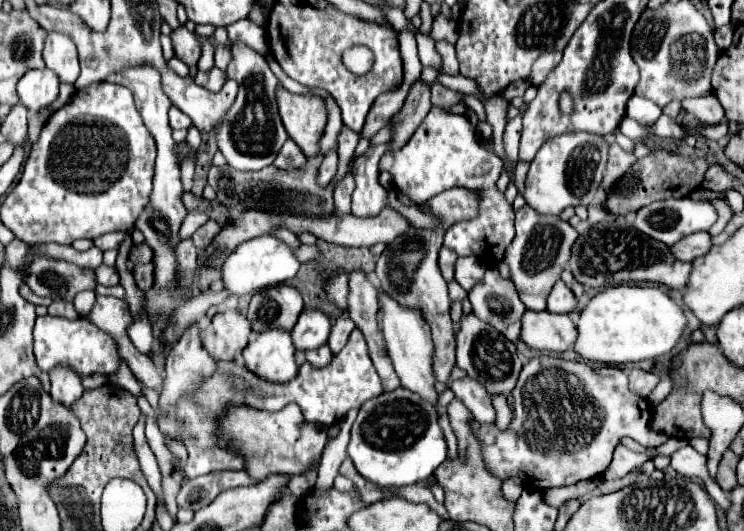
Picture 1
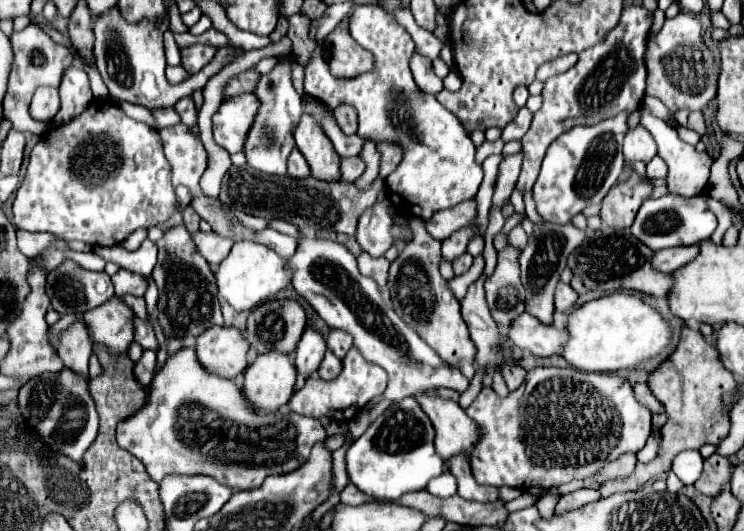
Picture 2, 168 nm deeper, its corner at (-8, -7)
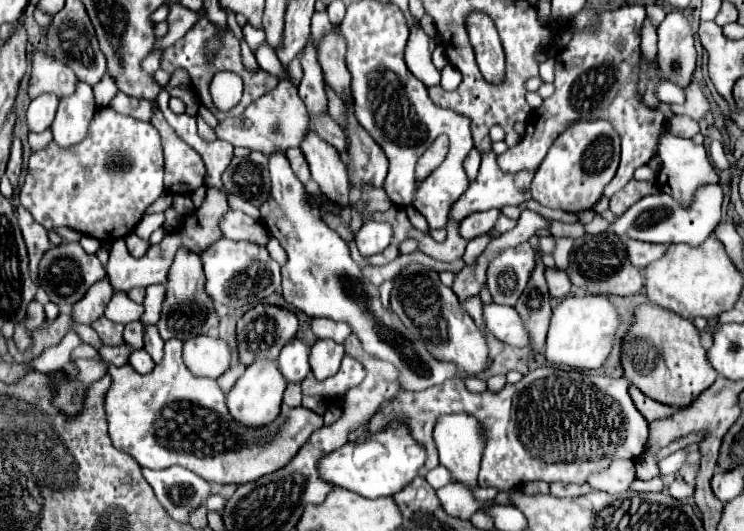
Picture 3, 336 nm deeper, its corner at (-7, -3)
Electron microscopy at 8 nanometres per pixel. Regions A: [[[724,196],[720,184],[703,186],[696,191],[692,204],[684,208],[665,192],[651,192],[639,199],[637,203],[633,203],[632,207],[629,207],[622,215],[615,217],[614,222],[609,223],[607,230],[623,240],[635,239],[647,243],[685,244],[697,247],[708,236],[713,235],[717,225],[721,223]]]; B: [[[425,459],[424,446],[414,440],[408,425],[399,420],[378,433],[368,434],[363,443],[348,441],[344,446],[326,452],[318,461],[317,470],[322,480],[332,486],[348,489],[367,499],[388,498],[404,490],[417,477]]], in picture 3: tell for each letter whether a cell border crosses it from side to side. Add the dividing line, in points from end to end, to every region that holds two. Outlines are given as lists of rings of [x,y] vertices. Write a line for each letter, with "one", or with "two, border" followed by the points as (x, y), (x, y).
A: one
B: one

